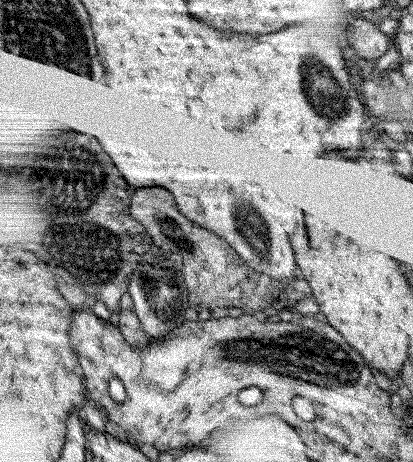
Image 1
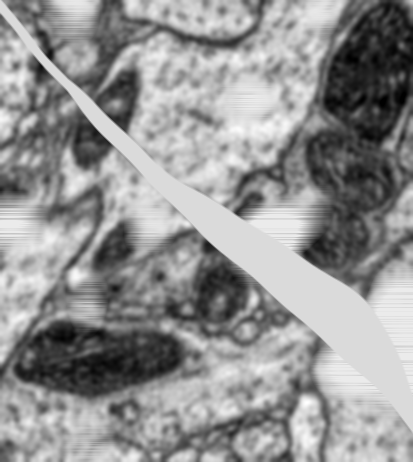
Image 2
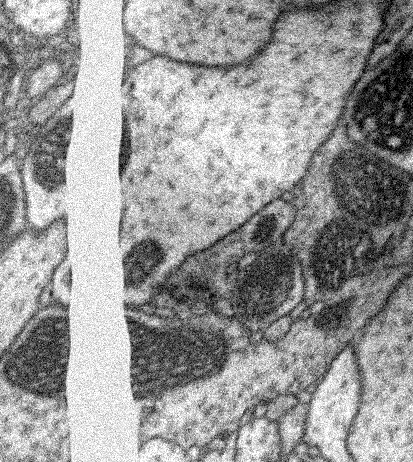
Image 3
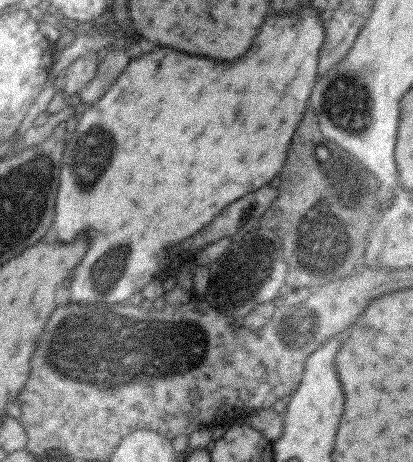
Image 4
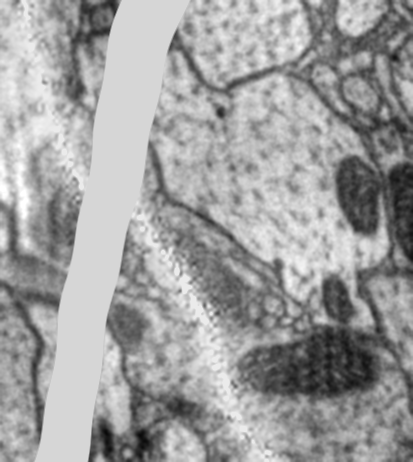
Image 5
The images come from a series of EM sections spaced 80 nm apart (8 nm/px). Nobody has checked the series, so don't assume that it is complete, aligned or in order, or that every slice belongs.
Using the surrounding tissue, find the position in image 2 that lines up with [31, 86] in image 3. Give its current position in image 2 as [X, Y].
[72, 70]

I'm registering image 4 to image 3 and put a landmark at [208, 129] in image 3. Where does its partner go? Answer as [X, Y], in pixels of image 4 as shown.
[200, 118]

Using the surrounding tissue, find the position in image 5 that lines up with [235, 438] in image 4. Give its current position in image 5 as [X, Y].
[182, 430]

